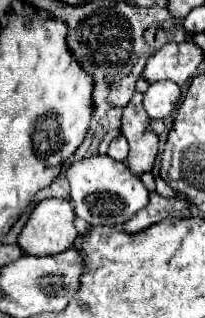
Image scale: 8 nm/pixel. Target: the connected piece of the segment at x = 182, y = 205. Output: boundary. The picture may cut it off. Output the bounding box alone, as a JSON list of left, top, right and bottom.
[123,192,189,232]

